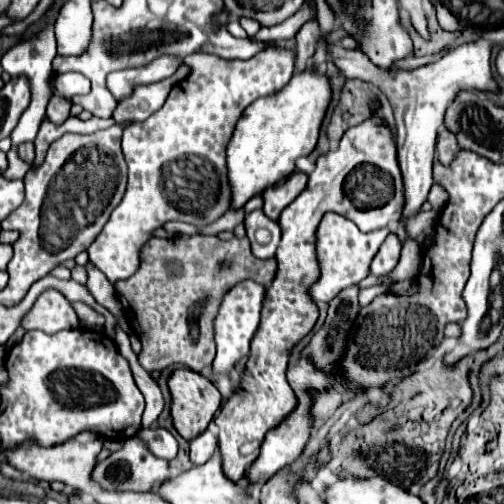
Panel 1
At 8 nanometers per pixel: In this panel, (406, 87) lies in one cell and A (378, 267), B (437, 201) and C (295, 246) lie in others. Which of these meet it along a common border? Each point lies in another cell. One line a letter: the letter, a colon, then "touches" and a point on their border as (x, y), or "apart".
A: touches (397, 237)
B: touches (429, 191)
C: touches (401, 177)

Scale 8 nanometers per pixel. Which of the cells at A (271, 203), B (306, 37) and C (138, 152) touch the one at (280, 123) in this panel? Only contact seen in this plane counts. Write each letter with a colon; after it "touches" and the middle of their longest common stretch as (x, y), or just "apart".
A: touches (267, 188)
B: touches (304, 70)
C: touches (232, 133)

